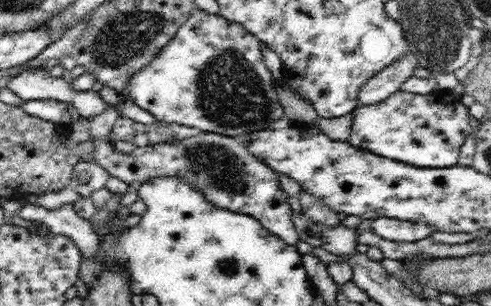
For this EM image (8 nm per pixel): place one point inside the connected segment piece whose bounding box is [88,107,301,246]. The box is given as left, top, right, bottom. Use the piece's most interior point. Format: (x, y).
(219, 165)

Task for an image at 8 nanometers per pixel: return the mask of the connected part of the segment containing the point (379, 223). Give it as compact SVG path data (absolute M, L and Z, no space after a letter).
M383 216L373 219L372 227L386 240L405 240L408 242L424 240L432 237L437 231L434 224L424 219L401 219Z

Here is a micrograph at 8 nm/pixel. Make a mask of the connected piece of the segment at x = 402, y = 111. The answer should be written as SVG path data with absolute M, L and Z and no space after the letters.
M436 88L425 95L398 91L382 102L364 105L354 110L354 131L349 142L354 146L369 150L378 156L404 164L412 164L420 169L446 169L456 166L460 147L474 131L468 120L468 107L461 101L460 94Z

